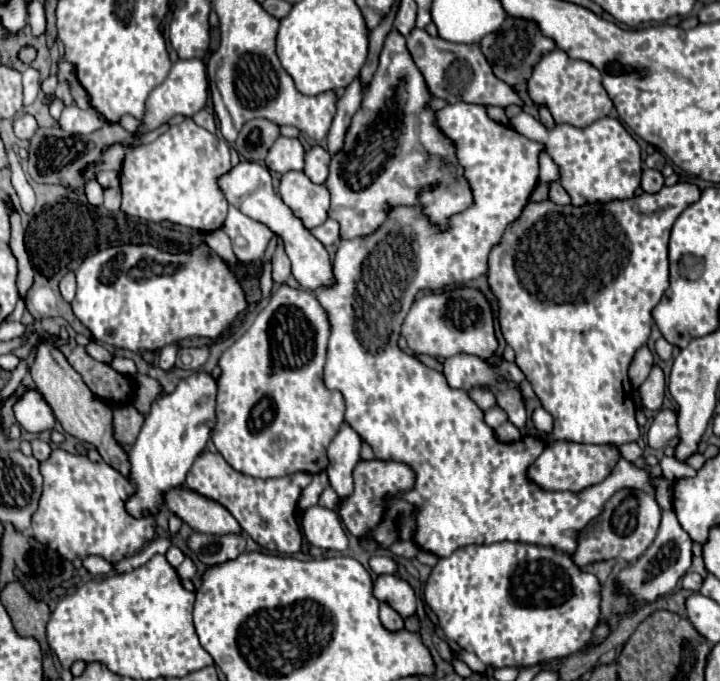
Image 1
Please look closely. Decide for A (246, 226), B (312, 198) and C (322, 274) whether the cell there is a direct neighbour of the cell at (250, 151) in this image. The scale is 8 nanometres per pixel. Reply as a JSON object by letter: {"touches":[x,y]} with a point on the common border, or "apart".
{"A":"apart","B":"apart","C":{"touches":[251,160]}}

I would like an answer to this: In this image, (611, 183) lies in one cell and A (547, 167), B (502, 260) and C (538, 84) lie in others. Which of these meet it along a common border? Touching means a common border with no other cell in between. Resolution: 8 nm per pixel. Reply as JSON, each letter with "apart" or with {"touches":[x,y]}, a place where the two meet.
{"A":{"touches":[553,161]},"B":{"touches":[601,202]},"C":{"touches":[581,127]}}

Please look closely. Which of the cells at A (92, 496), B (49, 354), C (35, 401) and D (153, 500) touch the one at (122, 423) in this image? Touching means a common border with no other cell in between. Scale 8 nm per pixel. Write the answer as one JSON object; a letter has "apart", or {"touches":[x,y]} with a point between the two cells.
{"A":"apart","B":{"touches":[117,439]},"C":"apart","D":{"touches":[137,434]}}

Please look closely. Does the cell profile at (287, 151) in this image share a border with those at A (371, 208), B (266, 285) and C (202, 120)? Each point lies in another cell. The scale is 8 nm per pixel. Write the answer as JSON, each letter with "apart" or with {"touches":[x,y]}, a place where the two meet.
{"A":"apart","B":"apart","C":"apart"}

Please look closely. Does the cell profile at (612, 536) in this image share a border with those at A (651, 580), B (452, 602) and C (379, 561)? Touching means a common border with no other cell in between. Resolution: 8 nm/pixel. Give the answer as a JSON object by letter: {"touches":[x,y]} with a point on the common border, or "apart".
{"A":{"touches":[650,543]},"B":{"touches":[573,562]},"C":"apart"}

